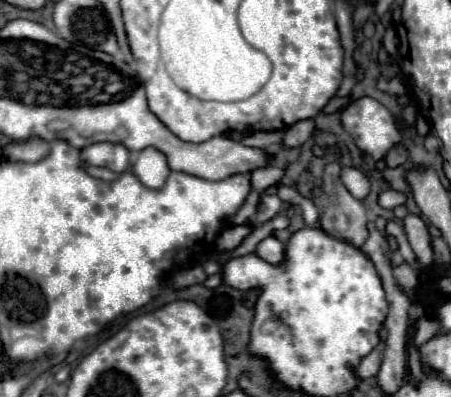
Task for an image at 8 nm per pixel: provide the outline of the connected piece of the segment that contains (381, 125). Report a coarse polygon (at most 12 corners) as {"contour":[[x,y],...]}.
{"contour":[[371,97],[341,123],[373,159],[401,141],[391,113]]}

